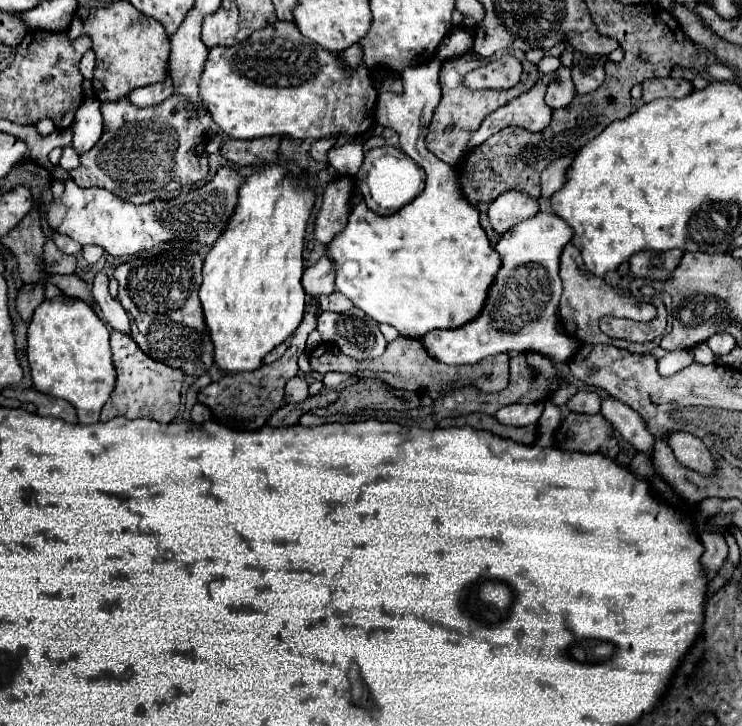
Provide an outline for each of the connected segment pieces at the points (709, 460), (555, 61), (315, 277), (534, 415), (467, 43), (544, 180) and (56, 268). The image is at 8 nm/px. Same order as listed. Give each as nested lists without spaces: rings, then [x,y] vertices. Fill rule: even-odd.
[[[671,431],[669,435],[665,435],[665,439],[667,439],[669,447],[673,449],[675,457],[679,459],[679,463],[683,463],[703,475],[713,473],[715,461],[699,437],[695,437],[693,433],[687,433],[687,431]]]
[[[545,55],[537,67],[541,67],[541,73],[555,73],[559,67],[561,67],[561,59],[559,57],[553,57],[553,55]]]
[[[321,257],[303,273],[303,289],[307,295],[321,297],[335,291],[333,287],[333,263],[327,257]]]
[[[535,403],[535,405],[509,405],[503,407],[495,413],[497,421],[503,425],[513,425],[513,427],[523,427],[523,425],[531,425],[537,423],[541,413],[543,413],[543,403]]]
[[[451,29],[451,33],[439,45],[437,57],[441,61],[453,59],[453,57],[459,57],[459,55],[471,51],[471,47],[473,47],[473,35],[469,29]]]
[[[571,155],[569,159],[559,159],[557,163],[553,163],[553,167],[549,167],[549,171],[545,171],[545,175],[541,175],[541,199],[549,199],[555,191],[563,187],[563,177],[567,167],[571,165],[571,159]]]
[[[47,241],[45,243],[45,265],[51,273],[71,275],[71,273],[75,273],[77,259],[75,259],[75,255],[67,255],[67,253],[59,251],[53,241]]]

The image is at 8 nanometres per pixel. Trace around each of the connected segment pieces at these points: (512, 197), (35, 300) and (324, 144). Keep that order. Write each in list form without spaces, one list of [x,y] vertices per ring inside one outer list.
[[[507,191],[499,195],[491,205],[489,205],[489,223],[493,231],[501,237],[507,233],[513,225],[533,217],[537,213],[539,205],[535,199],[529,199],[525,193],[519,191]]]
[[[23,285],[21,293],[17,293],[15,299],[15,307],[17,307],[17,315],[21,321],[29,321],[35,307],[43,301],[43,285]]]
[[[331,137],[331,139],[319,139],[319,141],[315,141],[315,143],[311,145],[311,155],[317,157],[317,159],[321,159],[321,161],[325,161],[325,153],[327,153],[333,145],[335,145],[335,139],[333,139],[333,137]]]

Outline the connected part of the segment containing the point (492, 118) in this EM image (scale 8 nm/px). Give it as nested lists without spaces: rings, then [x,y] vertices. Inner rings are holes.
[[[539,81],[529,89],[525,95],[511,99],[507,105],[499,107],[495,113],[487,115],[483,125],[473,133],[469,141],[469,149],[481,145],[485,139],[495,135],[497,131],[517,125],[527,131],[541,131],[551,123],[551,107],[545,105],[543,101],[545,95],[545,85]]]

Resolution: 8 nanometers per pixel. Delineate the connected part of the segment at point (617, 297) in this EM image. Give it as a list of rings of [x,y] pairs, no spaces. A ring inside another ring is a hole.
[[[571,243],[563,249],[561,255],[561,281],[563,281],[563,295],[561,295],[561,307],[559,307],[559,315],[561,315],[561,323],[563,329],[569,337],[575,337],[583,343],[613,343],[617,347],[625,347],[633,353],[649,353],[657,347],[655,341],[647,341],[647,343],[631,343],[631,341],[623,341],[621,339],[609,339],[605,337],[605,333],[599,329],[599,319],[603,317],[625,317],[625,319],[633,319],[633,321],[651,321],[655,317],[655,307],[651,303],[643,303],[637,301],[631,293],[625,293],[617,287],[611,287],[605,283],[605,279],[597,279],[595,275],[589,275],[589,271],[585,271],[583,263],[581,263],[581,255],[577,251],[577,247],[573,247]]]

